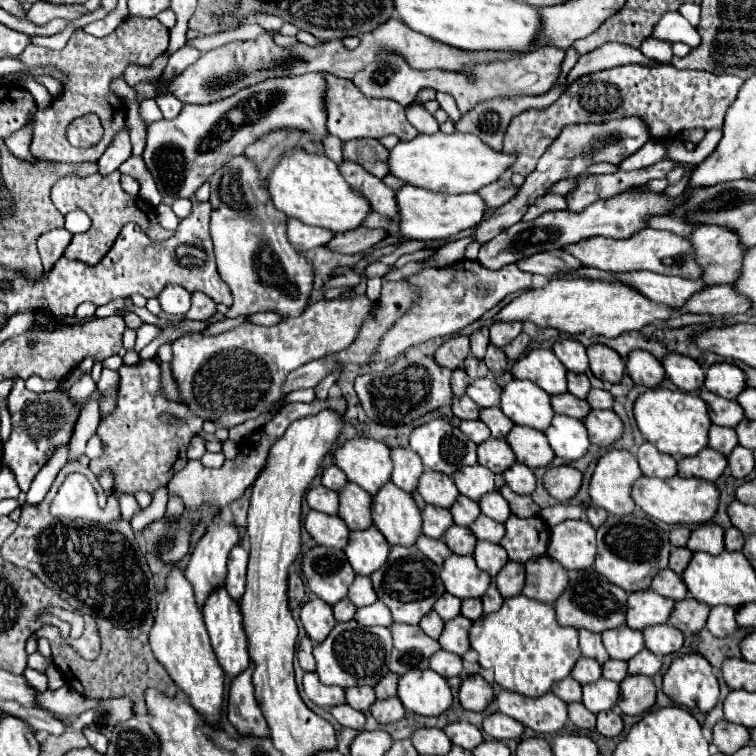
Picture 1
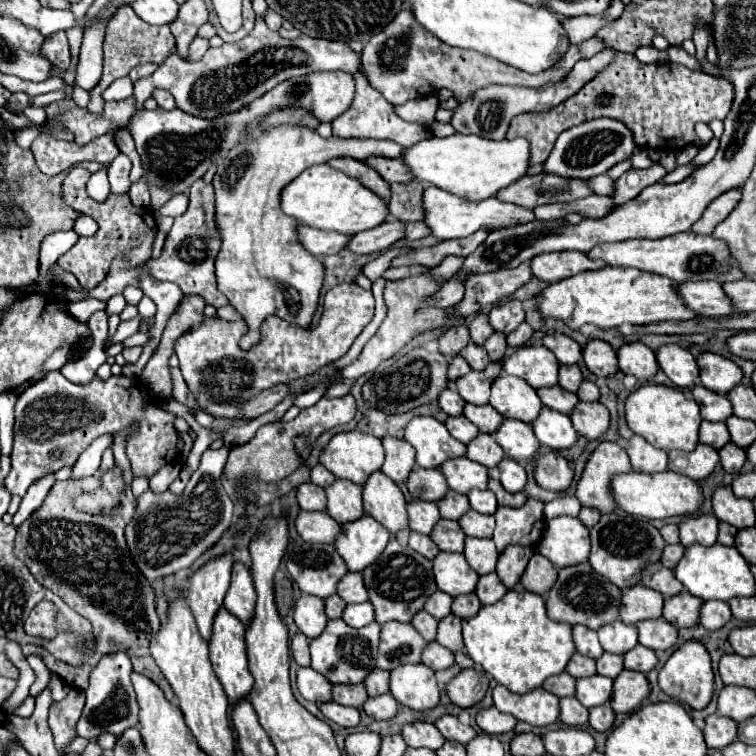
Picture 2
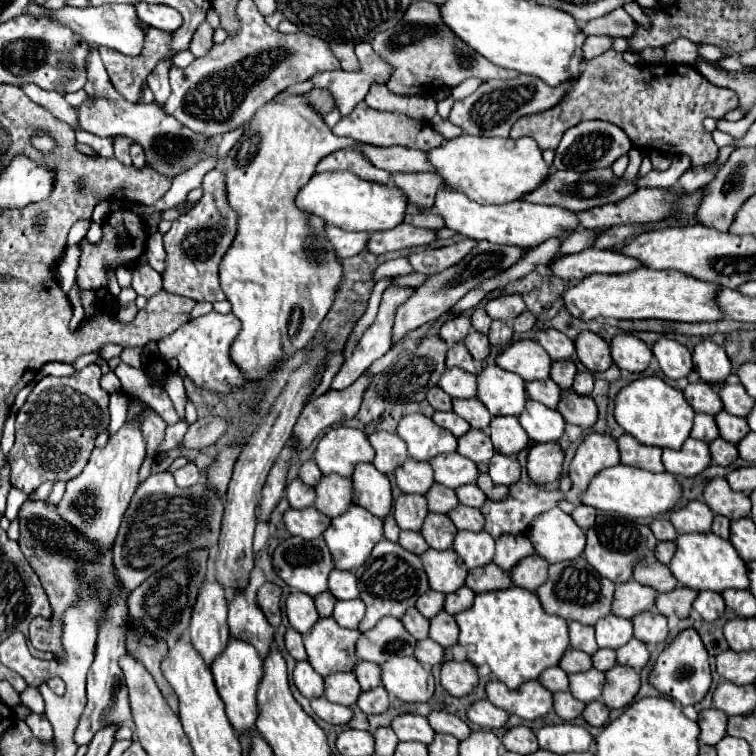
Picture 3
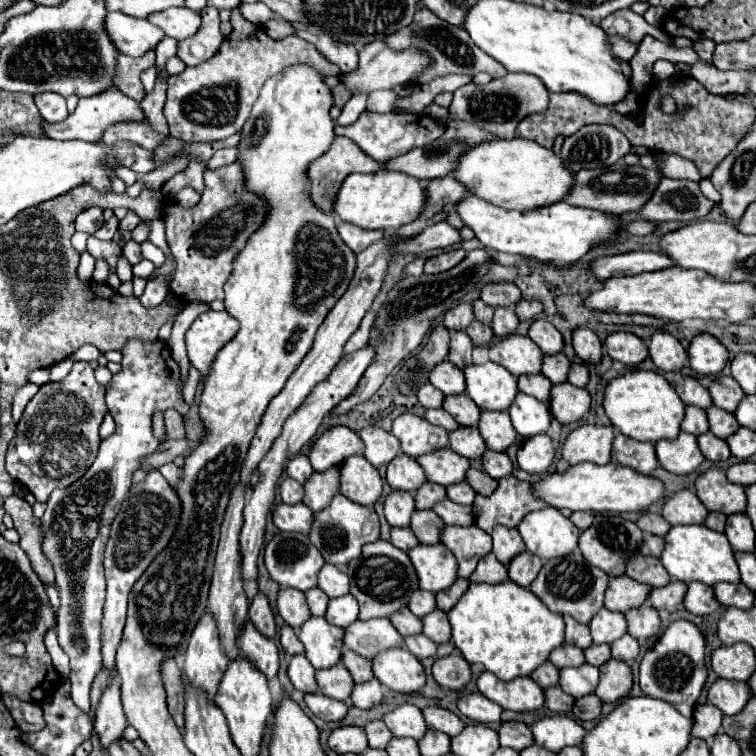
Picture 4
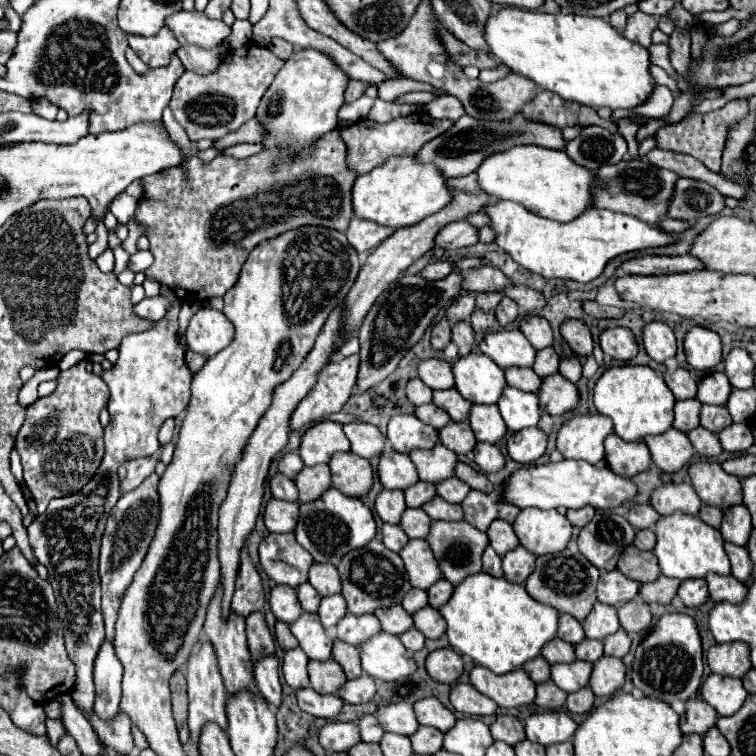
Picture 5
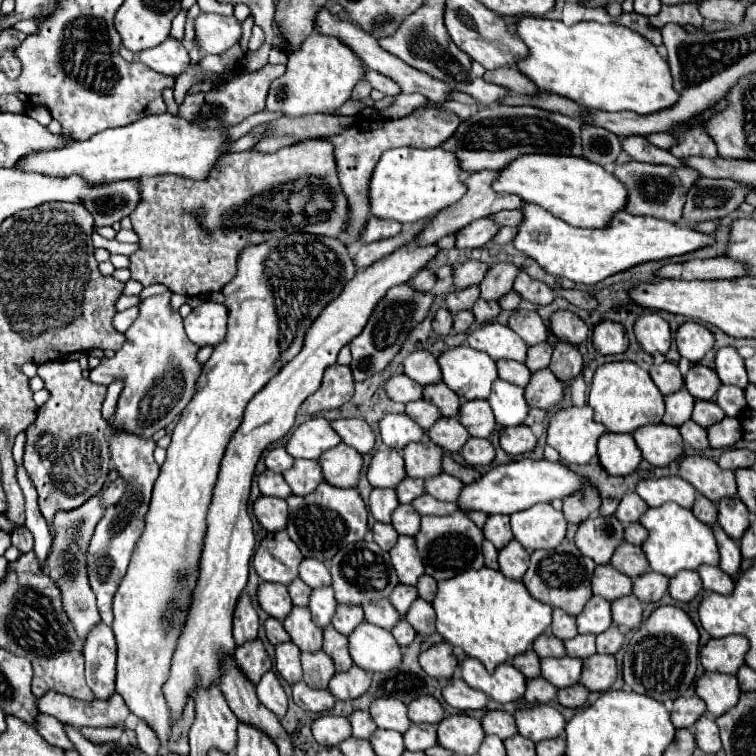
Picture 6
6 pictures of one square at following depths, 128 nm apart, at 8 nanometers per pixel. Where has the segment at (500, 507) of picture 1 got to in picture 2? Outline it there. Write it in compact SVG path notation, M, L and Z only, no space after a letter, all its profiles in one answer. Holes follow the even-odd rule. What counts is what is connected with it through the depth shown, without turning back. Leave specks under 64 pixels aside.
M490 490L468 492L468 502L470 502L470 508L474 508L476 512L482 512L482 514L494 514L496 506L498 506L496 496Z

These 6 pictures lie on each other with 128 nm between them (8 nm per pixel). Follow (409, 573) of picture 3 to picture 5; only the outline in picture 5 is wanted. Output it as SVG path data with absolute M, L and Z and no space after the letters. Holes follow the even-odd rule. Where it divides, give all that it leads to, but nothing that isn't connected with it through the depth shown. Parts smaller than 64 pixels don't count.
M372 540L366 548L356 552L348 552L336 566L342 582L342 596L348 604L348 612L352 614L368 614L376 608L388 608L400 604L404 594L412 588L408 584L408 574L404 572L404 564L396 552L390 552L382 542Z

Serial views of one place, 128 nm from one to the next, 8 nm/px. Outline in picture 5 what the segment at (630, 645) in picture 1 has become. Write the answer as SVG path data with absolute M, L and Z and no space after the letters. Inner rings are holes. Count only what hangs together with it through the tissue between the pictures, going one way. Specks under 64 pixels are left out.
M596 602L594 608L592 608L592 612L582 622L582 628L584 628L584 632L586 632L588 638L598 638L598 640L604 640L606 636L618 632L620 624L618 624L616 608L608 606L608 604Z

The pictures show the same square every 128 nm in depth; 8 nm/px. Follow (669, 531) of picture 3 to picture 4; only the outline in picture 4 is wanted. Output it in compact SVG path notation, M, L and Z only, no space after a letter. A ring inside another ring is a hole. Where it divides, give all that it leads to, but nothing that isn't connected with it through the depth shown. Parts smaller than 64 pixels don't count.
M644 512L640 514L638 522L642 532L644 534L656 534L656 536L664 536L664 532L670 530L670 524L660 516L660 514L654 514L654 512Z

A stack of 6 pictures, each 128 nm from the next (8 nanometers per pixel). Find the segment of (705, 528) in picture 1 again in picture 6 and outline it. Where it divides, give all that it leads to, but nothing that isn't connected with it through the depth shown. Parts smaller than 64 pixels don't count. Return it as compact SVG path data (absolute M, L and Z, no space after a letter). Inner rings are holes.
M680 476L640 480L636 484L636 494L652 508L662 506L664 502L676 502L684 508L692 508L696 498L696 490L692 488L692 484L688 484Z

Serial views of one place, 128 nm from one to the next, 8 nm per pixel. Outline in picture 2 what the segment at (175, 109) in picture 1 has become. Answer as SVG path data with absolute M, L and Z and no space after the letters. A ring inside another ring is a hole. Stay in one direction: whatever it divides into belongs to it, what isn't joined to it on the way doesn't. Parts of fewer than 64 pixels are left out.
M156 88L156 92L152 96L154 96L154 100L158 102L160 108L164 108L164 110L172 110L174 108L174 98L172 98L172 94L168 90Z

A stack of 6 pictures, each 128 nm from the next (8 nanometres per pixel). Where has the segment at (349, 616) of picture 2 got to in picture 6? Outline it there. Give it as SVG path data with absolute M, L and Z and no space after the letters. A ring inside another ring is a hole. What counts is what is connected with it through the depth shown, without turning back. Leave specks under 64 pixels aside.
M314 588L310 594L310 602L308 608L312 612L312 620L316 626L324 628L330 624L334 612L336 612L336 600L334 600L334 592L332 588Z

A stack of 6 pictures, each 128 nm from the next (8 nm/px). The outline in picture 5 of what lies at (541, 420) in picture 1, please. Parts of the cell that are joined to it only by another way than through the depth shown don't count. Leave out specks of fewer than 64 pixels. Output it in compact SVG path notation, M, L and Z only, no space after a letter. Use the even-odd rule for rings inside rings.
M470 352L452 364L454 388L472 404L496 404L500 398L506 378L504 370L488 356Z

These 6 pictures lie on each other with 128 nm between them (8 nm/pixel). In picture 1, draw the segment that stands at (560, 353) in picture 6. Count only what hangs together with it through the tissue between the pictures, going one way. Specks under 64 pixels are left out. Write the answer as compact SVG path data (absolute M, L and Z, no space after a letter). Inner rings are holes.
M590 388L586 402L590 404L590 408L612 408L612 394L606 390L598 390L598 388Z

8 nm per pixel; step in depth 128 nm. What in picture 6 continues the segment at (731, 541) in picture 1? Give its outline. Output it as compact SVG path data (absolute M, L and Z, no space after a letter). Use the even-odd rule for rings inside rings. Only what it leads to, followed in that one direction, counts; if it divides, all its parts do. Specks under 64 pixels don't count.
M696 494L692 512L700 522L704 522L708 526L716 526L718 524L718 508L716 508L716 504L712 500L700 496L700 494Z

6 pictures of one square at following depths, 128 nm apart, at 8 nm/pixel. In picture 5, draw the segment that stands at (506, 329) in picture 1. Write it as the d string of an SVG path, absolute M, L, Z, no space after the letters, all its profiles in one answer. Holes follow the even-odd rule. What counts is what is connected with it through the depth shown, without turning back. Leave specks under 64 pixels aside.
M482 264L470 272L464 274L462 286L468 292L504 292L508 288L510 280L496 268L490 264Z

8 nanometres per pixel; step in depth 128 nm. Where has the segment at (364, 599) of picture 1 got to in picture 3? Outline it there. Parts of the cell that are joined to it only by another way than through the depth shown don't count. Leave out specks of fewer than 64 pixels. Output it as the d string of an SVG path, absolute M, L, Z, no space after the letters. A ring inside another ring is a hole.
M334 568L328 576L328 592L332 592L334 598L338 600L350 600L358 598L358 586L356 586L356 576L352 572L344 572Z

